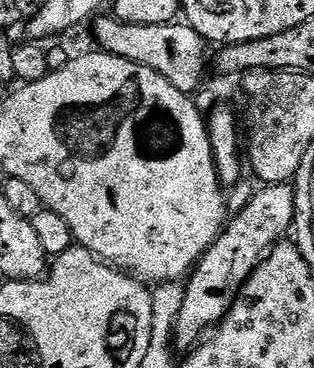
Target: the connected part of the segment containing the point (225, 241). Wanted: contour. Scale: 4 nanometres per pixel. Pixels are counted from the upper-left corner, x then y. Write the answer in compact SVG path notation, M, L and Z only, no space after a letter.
M291 183L269 184L247 197L243 208L221 228L214 243L196 261L186 280L182 310L176 319L174 344L177 349L191 350L209 330L223 320L241 285L253 268L267 257L273 247L285 239L296 219L296 193Z

